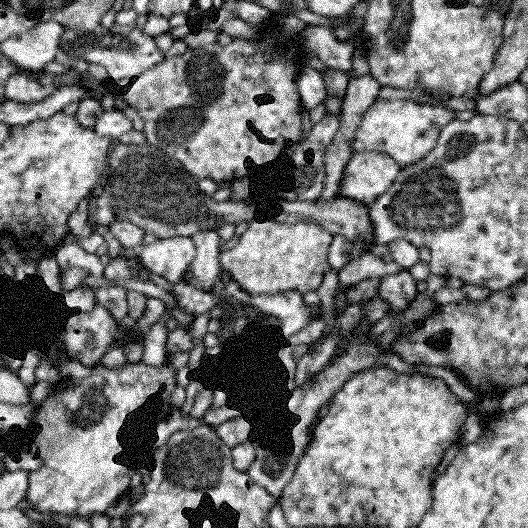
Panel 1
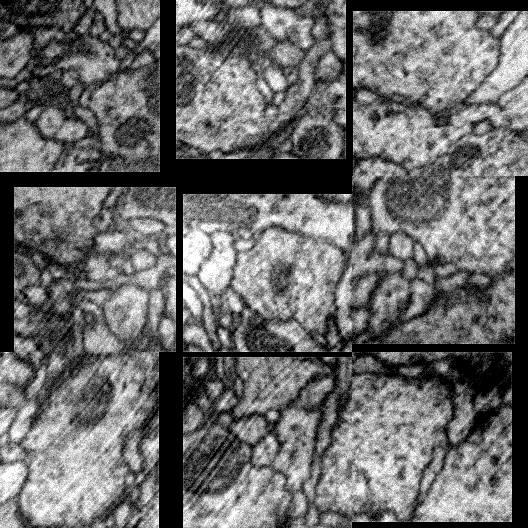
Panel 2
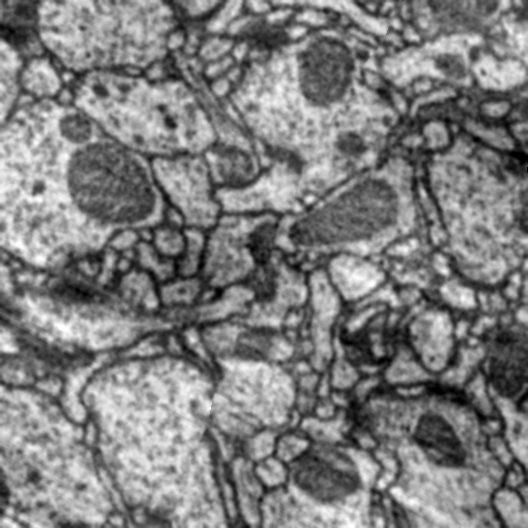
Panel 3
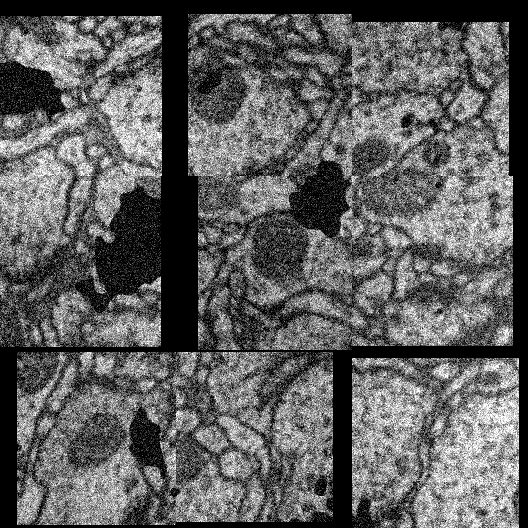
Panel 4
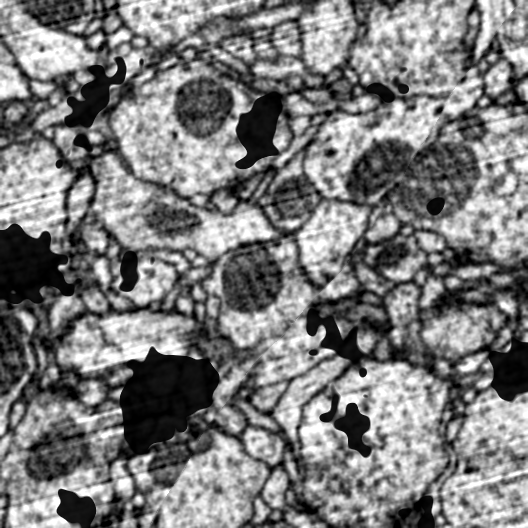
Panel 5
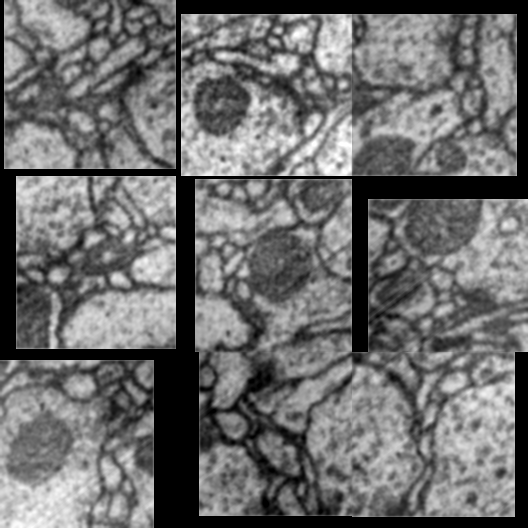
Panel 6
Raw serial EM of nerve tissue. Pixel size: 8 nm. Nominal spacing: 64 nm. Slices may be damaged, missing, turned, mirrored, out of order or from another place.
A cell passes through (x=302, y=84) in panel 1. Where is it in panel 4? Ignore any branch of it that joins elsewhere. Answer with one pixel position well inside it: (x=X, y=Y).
(x=319, y=109)

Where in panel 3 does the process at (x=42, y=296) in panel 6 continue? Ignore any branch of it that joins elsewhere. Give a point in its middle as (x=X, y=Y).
(x=514, y=355)

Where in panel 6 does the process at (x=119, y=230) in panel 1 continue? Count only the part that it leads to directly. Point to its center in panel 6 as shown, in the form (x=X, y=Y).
(x=114, y=214)

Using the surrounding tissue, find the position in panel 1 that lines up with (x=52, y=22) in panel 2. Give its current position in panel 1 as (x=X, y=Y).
(x=74, y=16)

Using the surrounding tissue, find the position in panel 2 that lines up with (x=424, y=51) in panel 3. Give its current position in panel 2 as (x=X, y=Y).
(x=71, y=41)

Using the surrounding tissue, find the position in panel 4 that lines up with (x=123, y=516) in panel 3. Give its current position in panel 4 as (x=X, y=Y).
(x=397, y=526)

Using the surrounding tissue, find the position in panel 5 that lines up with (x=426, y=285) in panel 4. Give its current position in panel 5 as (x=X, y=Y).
(x=457, y=289)

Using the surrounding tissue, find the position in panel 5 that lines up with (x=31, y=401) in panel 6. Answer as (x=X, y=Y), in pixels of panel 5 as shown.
(x=44, y=410)

